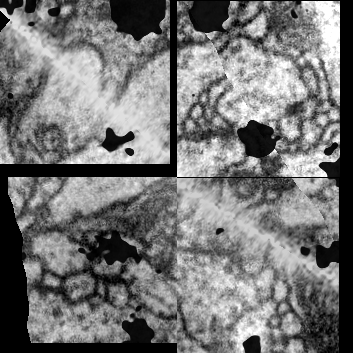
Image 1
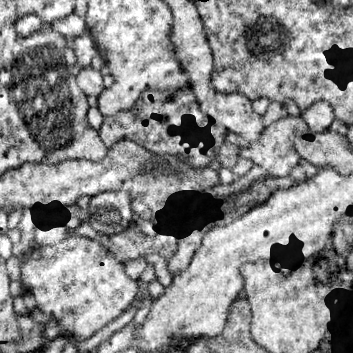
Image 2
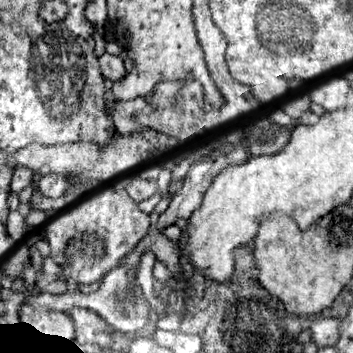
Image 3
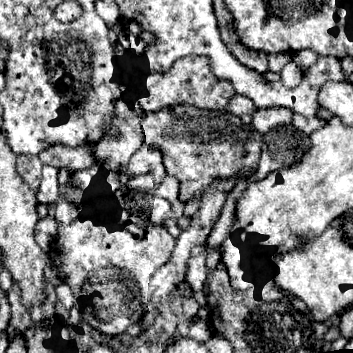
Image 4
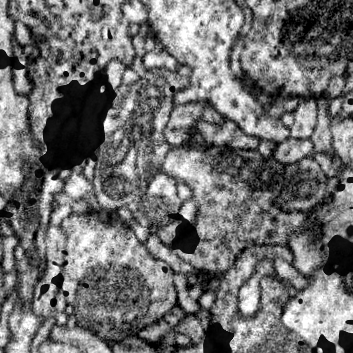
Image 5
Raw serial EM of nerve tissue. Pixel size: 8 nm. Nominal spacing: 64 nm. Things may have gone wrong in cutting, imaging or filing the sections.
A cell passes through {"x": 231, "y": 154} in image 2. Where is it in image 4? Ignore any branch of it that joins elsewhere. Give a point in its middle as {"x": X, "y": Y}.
{"x": 240, "y": 106}

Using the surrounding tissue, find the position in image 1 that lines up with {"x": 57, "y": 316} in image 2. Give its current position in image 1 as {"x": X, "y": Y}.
{"x": 274, "y": 46}

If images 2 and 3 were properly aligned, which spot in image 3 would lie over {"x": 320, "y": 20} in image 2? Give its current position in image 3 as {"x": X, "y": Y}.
{"x": 340, "y": 14}

